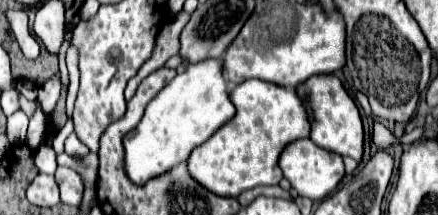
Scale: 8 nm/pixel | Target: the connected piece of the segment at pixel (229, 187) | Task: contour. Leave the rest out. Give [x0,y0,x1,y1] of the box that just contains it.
[189,78,311,198]

